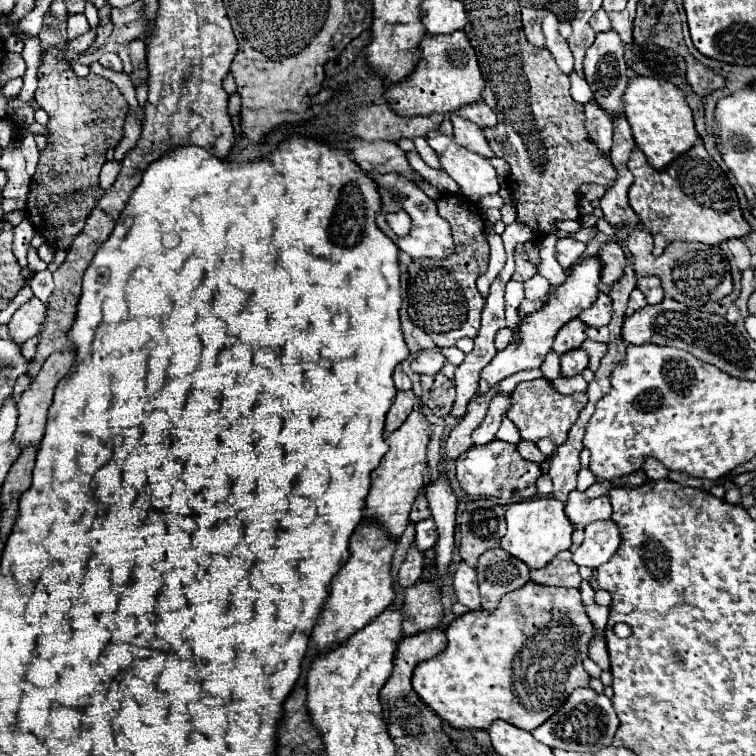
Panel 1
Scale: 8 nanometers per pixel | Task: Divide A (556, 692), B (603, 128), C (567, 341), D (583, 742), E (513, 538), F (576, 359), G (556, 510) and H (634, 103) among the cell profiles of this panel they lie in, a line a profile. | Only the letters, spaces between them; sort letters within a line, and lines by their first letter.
A
B
C
D
E G
F
H

